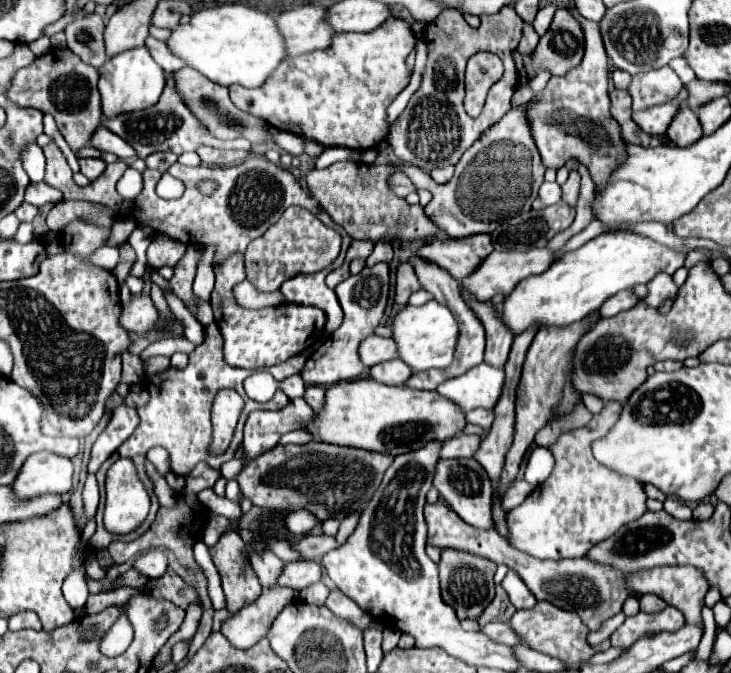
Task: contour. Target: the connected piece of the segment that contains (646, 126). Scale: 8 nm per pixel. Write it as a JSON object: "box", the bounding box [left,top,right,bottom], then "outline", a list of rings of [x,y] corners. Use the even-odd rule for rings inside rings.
{"box":[633,88,685,136],"outline":[[[685,88],[681,92],[681,98],[677,98],[675,102],[667,102],[661,106],[653,106],[641,112],[633,114],[633,120],[639,124],[641,130],[645,130],[651,136],[665,136],[667,126],[671,124],[671,118],[677,114],[677,106],[685,100]]]}

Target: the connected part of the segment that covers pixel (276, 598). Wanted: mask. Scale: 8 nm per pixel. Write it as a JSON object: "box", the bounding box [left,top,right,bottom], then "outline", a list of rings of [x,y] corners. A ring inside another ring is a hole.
{"box":[221,586,297,648],"outline":[[[275,586],[271,590],[263,590],[263,594],[255,602],[247,604],[245,610],[227,618],[221,624],[221,632],[235,648],[251,648],[267,634],[277,614],[297,596],[297,590],[291,588]]]}

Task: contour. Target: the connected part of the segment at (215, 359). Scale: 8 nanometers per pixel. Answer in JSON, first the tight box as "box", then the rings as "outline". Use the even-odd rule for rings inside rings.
{"box":[89,322,289,550],"outline":[[[213,322],[211,326],[207,326],[207,338],[201,346],[195,348],[195,352],[189,356],[189,366],[185,370],[177,370],[177,368],[167,368],[161,376],[163,376],[163,382],[159,384],[158,392],[150,392],[150,398],[147,402],[147,406],[139,408],[139,416],[141,416],[141,422],[137,426],[137,430],[117,448],[117,452],[113,452],[101,466],[101,470],[97,472],[97,482],[99,482],[99,488],[101,488],[101,502],[99,502],[99,508],[97,508],[97,530],[95,534],[91,536],[89,540],[89,546],[93,550],[101,550],[101,548],[107,548],[111,542],[115,540],[123,540],[123,542],[131,542],[133,538],[139,538],[139,534],[145,534],[147,528],[151,526],[155,514],[157,514],[157,498],[155,498],[155,492],[153,492],[153,484],[151,480],[147,478],[145,474],[145,466],[143,466],[143,460],[145,460],[145,454],[149,448],[153,446],[163,446],[167,448],[169,456],[171,456],[171,468],[175,474],[179,476],[185,476],[189,470],[193,470],[199,462],[207,462],[211,468],[221,468],[221,464],[225,464],[227,460],[233,458],[235,454],[235,448],[241,444],[243,436],[243,424],[247,420],[247,416],[253,412],[253,410],[281,410],[283,406],[287,406],[289,398],[285,396],[283,390],[277,390],[275,396],[265,402],[265,404],[259,404],[251,398],[247,398],[245,390],[243,390],[243,380],[249,376],[251,372],[249,370],[241,370],[241,368],[233,368],[229,364],[225,364],[223,360],[223,338],[221,338],[221,332],[219,332],[219,326]],[[223,388],[231,388],[235,392],[239,392],[245,400],[245,408],[243,408],[243,414],[237,422],[237,428],[235,428],[235,434],[233,434],[233,440],[229,444],[229,448],[219,456],[217,460],[217,454],[211,456],[209,454],[209,446],[211,446],[211,434],[213,434],[213,426],[211,426],[211,404],[213,404],[213,398],[219,390]],[[119,458],[131,458],[131,462],[135,462],[135,468],[137,468],[137,474],[139,474],[139,480],[145,484],[147,492],[149,492],[149,498],[151,498],[151,510],[149,510],[149,516],[147,520],[143,522],[141,528],[137,528],[135,532],[131,534],[111,534],[105,530],[103,526],[103,506],[105,506],[105,474],[107,470],[111,468],[111,464]]]}

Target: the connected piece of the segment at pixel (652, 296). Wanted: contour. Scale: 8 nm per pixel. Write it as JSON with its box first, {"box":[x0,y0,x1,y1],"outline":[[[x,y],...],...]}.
{"box":[643,274,677,308],"outline":[[[657,274],[651,282],[647,282],[647,296],[643,302],[651,308],[657,308],[665,298],[673,298],[677,294],[677,286],[673,284],[669,274]]]}

